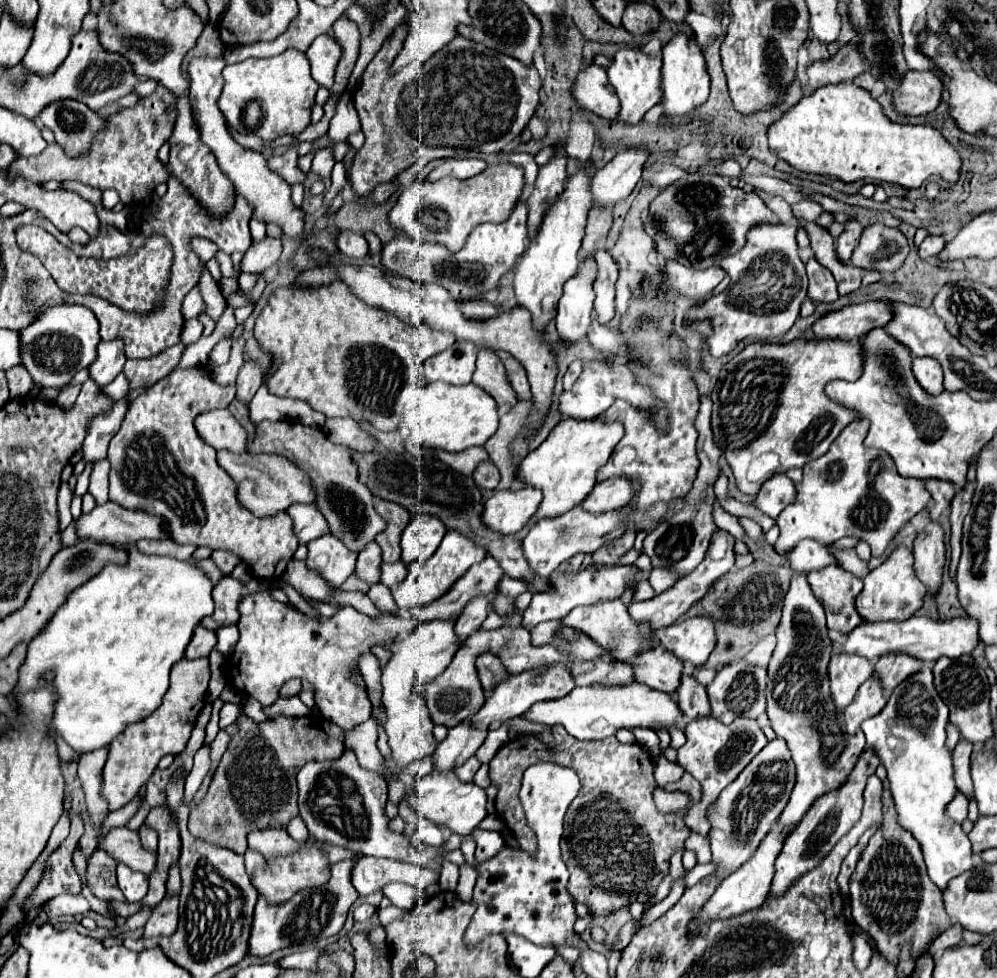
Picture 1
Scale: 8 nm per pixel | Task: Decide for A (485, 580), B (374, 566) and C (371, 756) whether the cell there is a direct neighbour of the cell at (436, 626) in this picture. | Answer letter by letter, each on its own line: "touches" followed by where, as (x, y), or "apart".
A: touches (438, 618)
B: apart
C: touches (382, 765)

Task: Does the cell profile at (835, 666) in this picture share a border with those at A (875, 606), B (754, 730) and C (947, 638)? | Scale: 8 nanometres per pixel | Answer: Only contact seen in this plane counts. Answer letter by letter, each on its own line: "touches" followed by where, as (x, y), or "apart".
A: apart
B: apart
C: touches (856, 653)

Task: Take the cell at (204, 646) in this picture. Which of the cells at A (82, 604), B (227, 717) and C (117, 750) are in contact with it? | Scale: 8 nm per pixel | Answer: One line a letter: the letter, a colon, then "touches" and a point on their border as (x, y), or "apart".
A: touches (190, 640)
B: apart
C: touches (195, 659)

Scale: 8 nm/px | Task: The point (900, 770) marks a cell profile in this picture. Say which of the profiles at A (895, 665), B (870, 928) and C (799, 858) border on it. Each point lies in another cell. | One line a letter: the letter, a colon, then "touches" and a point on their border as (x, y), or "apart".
A: touches (905, 680)
B: touches (916, 840)
C: touches (874, 752)

